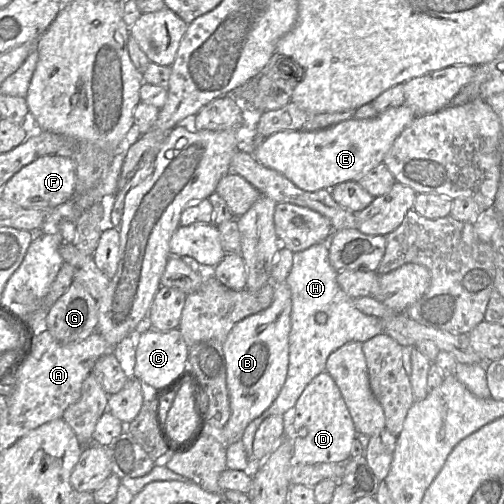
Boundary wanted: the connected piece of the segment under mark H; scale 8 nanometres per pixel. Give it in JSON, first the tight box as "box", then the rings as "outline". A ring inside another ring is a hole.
{"box":[262,242,383,421],"outline":[[[328,242],[314,244],[293,254],[293,264],[286,279],[292,298],[288,373],[277,398],[262,413],[263,421],[273,415],[283,416],[294,408],[306,386],[325,371],[327,358],[332,352],[348,342],[364,343],[383,333],[382,320],[364,314],[355,307],[354,299],[338,285],[337,274],[330,263]],[[318,312],[328,315],[326,323],[319,324],[316,321]]]}

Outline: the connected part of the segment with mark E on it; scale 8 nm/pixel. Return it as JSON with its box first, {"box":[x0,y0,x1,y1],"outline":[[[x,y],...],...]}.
{"box":[252,104,416,191],"outline":[[[406,104],[390,108],[370,119],[349,119],[331,127],[312,131],[284,130],[264,138],[252,150],[254,158],[265,167],[276,170],[305,191],[332,189],[335,185],[358,181],[359,178],[384,161],[396,138],[416,118],[415,113]]]}

